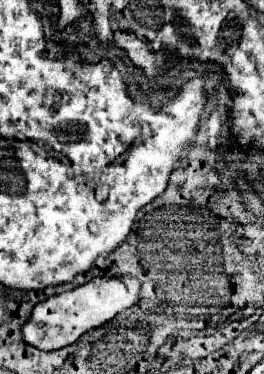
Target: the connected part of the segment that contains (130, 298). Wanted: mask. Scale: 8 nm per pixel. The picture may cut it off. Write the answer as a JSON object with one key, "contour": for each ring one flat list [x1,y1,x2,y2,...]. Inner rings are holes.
{"contour":[[95,277,87,283,53,295,37,303,31,317,21,327,25,343,41,351,55,351,75,343,83,333,101,327,105,321,113,319,121,309,129,309,139,301,139,281,135,277]]}

